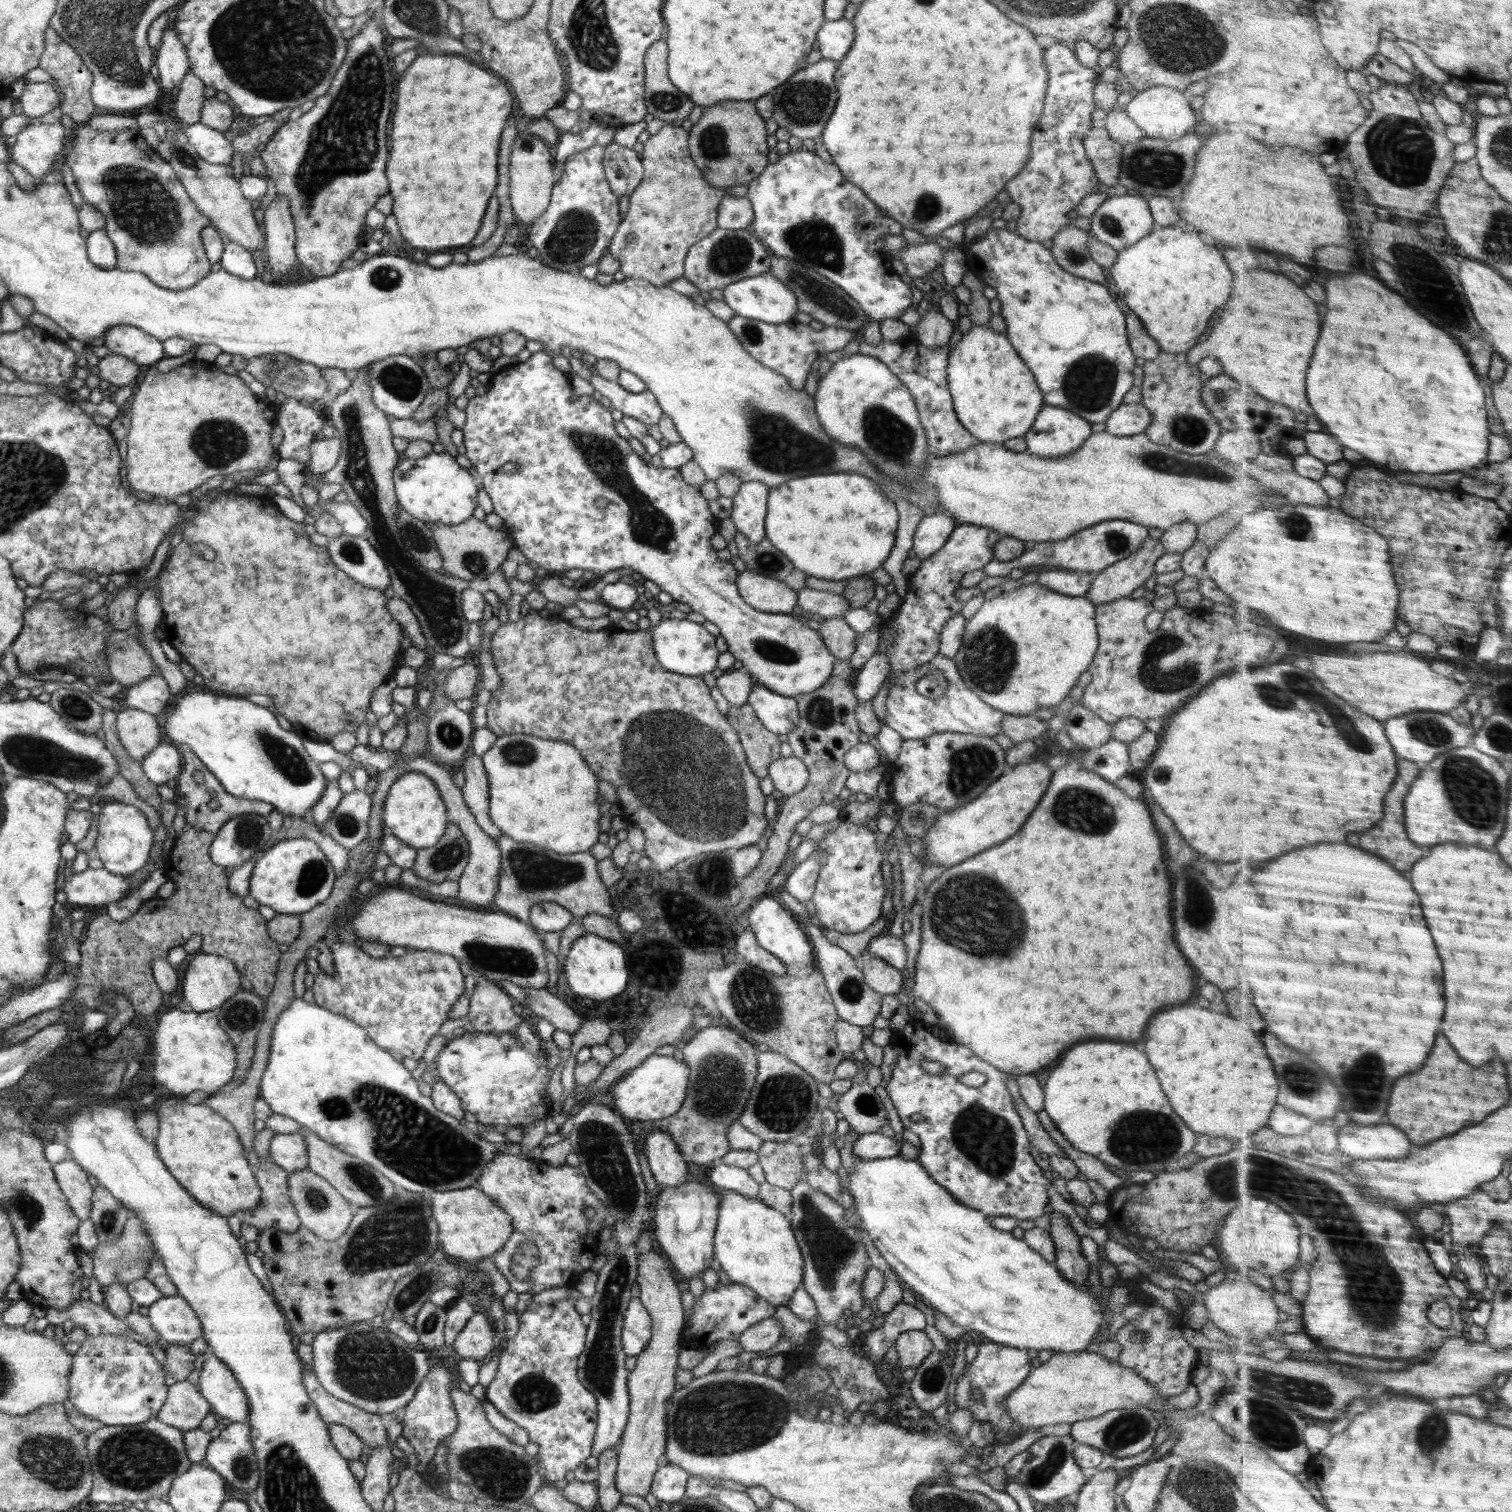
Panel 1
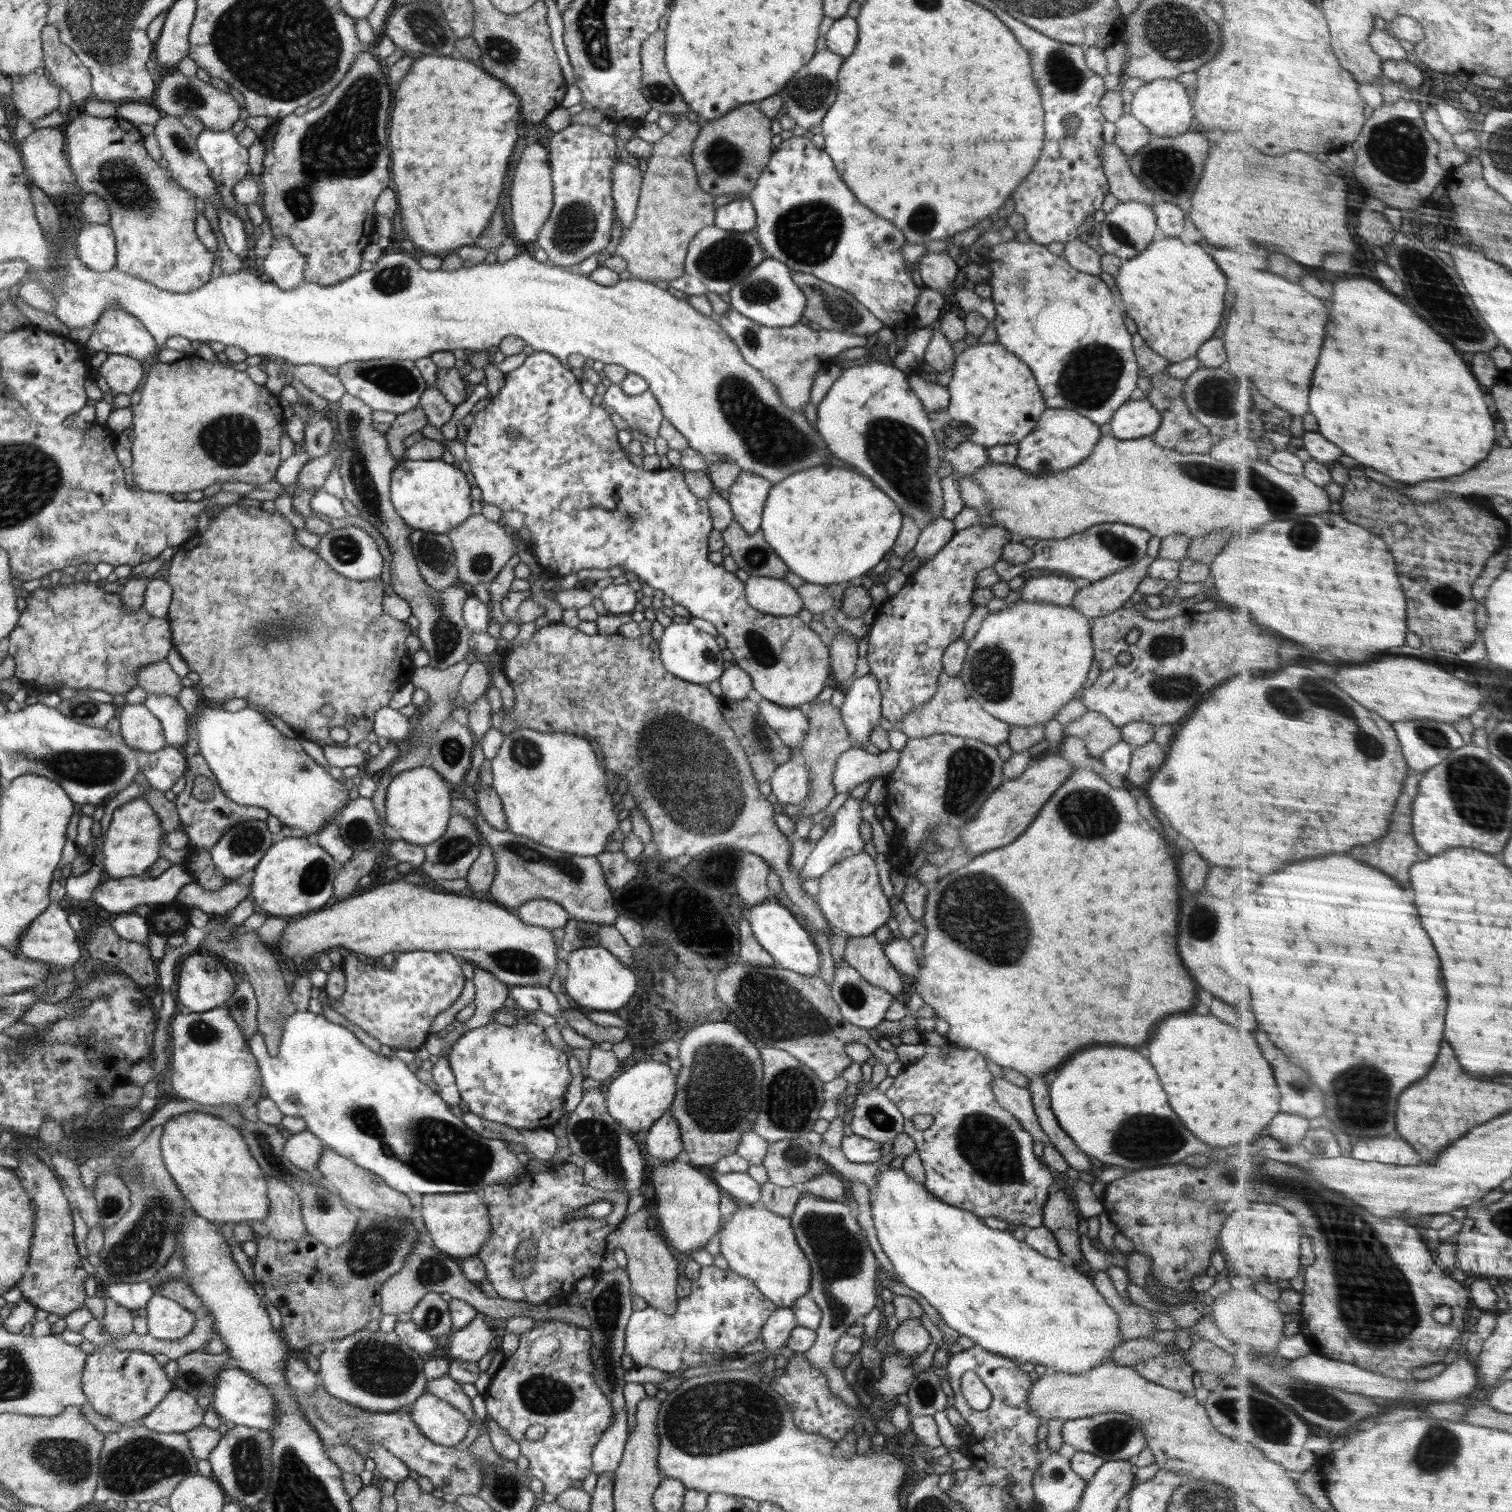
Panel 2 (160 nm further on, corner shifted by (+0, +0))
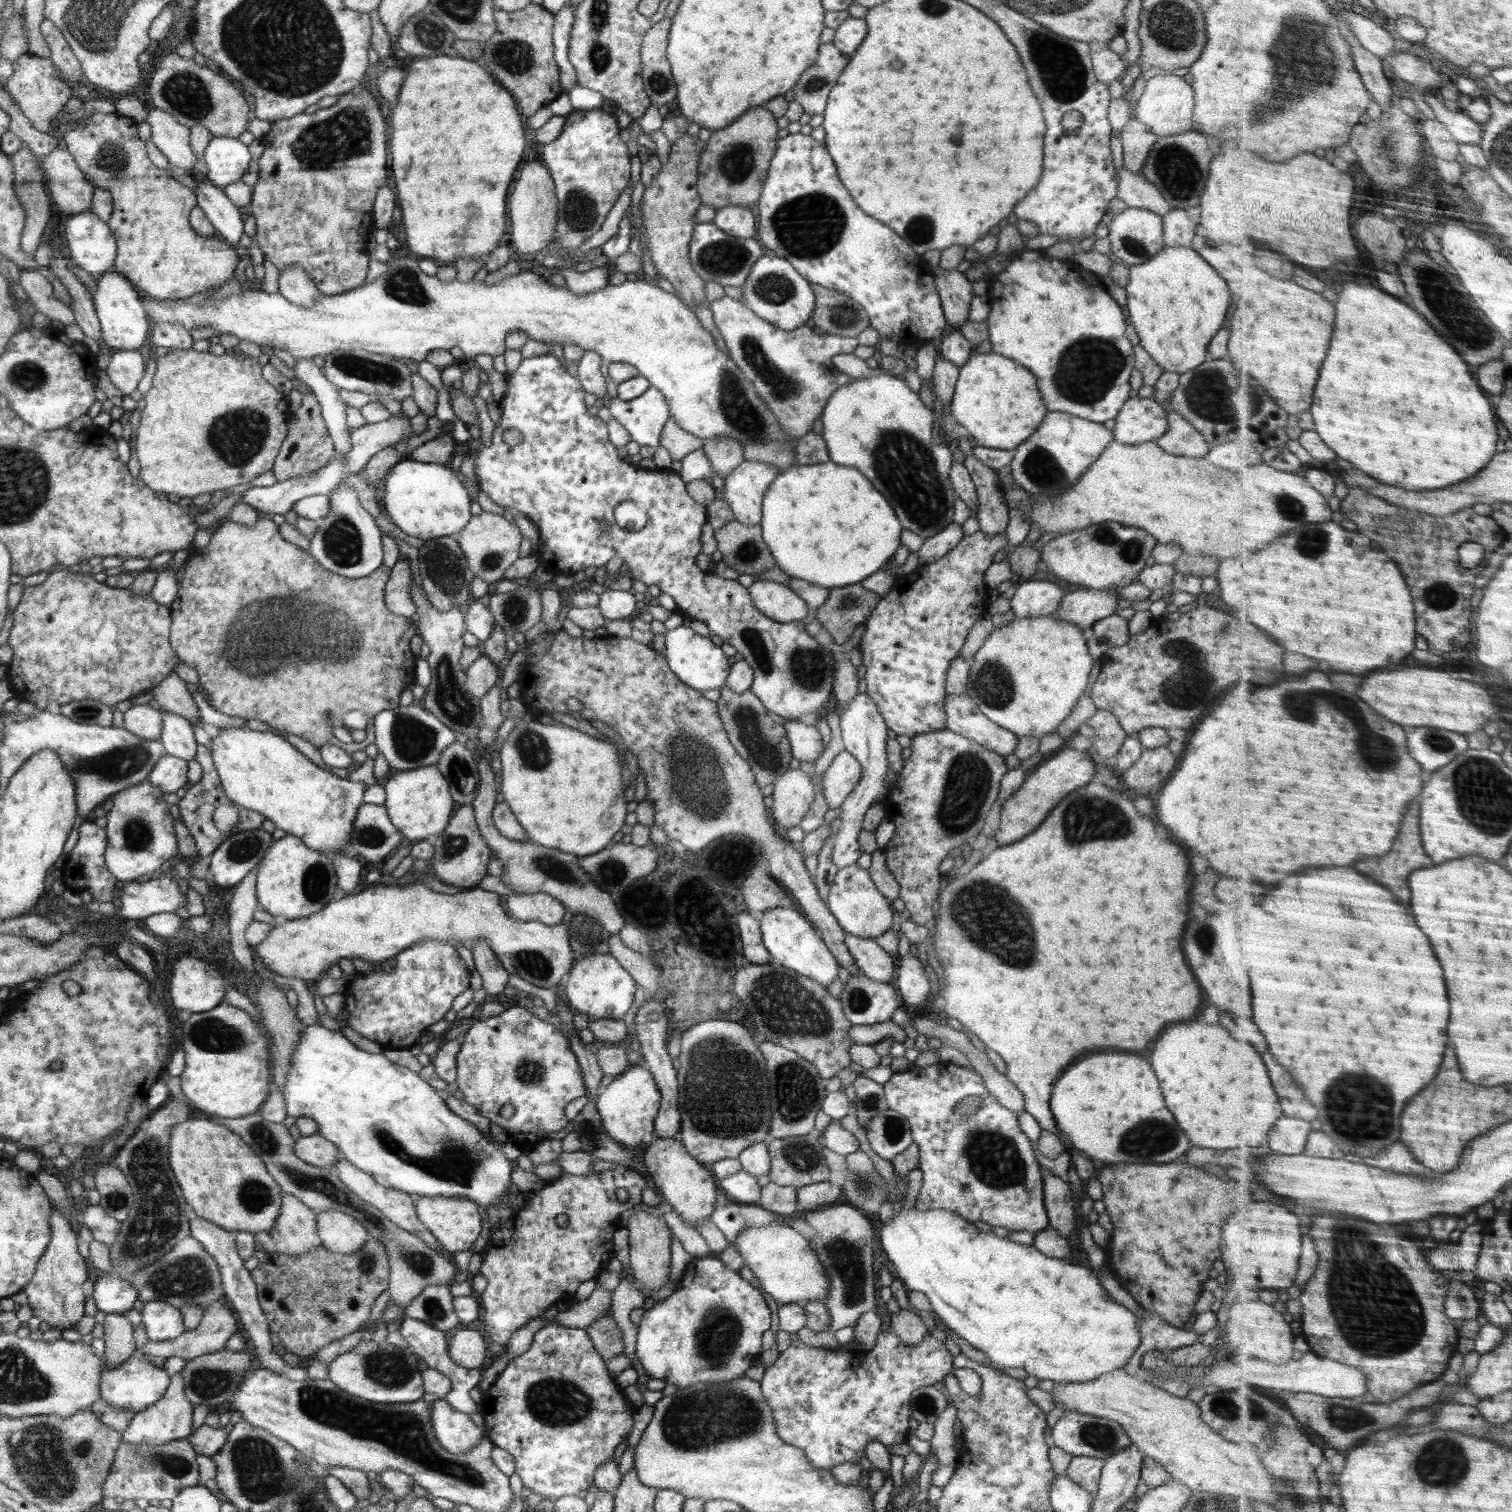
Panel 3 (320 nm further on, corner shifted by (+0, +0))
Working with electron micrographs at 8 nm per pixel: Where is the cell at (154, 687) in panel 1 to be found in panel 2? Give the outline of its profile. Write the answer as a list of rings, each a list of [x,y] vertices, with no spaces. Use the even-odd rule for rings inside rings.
[[[148,694],[143,705],[160,720],[166,745],[182,751],[188,740],[190,724],[190,717],[184,707],[173,696],[159,694]]]

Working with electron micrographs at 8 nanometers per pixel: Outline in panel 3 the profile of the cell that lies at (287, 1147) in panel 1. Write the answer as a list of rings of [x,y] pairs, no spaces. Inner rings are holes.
[[[320,1134],[301,1136],[295,1141],[294,1154],[306,1164],[327,1169],[341,1158],[338,1147]]]

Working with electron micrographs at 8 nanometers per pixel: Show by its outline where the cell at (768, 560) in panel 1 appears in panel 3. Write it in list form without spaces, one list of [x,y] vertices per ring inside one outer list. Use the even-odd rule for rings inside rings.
[[[736,519],[715,530],[721,560],[740,575],[753,577],[774,568],[774,557],[761,534],[760,525],[742,524]]]

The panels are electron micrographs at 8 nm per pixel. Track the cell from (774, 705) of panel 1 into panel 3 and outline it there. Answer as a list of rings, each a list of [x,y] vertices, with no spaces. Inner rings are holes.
[[[785,720],[785,723],[793,757],[800,762],[815,764],[825,749],[820,731],[816,726],[803,724],[800,720]]]

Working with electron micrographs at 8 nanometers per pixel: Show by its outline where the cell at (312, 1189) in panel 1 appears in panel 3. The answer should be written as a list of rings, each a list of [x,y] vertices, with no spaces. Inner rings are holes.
[[[338,1211],[316,1215],[322,1245],[330,1252],[354,1254],[367,1243],[367,1230],[353,1216]]]

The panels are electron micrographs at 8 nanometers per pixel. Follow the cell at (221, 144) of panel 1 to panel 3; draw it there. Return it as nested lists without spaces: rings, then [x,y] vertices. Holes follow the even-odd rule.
[[[214,136],[203,154],[207,179],[220,190],[238,182],[251,161],[248,146],[236,138]]]

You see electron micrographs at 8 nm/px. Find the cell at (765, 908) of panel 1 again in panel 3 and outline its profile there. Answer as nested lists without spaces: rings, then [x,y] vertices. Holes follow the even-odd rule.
[[[779,906],[757,915],[762,942],[774,962],[793,970],[818,984],[829,987],[838,977],[838,964],[822,942],[816,928],[798,908]]]

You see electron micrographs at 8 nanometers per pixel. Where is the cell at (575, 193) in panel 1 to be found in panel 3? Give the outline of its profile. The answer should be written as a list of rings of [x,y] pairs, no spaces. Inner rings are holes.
[[[572,109],[565,119],[561,134],[542,148],[540,160],[550,171],[558,199],[557,225],[550,243],[558,246],[561,258],[581,260],[585,253],[580,248],[600,232],[609,210],[628,185],[630,154],[620,139],[621,128],[613,109]]]

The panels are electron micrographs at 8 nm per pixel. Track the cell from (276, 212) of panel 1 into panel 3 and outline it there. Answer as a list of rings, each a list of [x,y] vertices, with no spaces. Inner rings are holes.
[[[297,264],[280,270],[279,293],[296,306],[312,308],[321,295],[312,279]]]

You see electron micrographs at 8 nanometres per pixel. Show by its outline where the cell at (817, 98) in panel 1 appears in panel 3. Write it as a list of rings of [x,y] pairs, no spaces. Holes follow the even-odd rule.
[[[832,43],[822,44],[820,46],[820,54],[816,62],[806,72],[800,76],[800,80],[794,86],[794,101],[798,102],[804,108],[804,112],[811,114],[822,114],[825,111],[830,90],[834,88],[834,84],[838,80],[842,70],[846,68],[850,56],[840,52]]]

